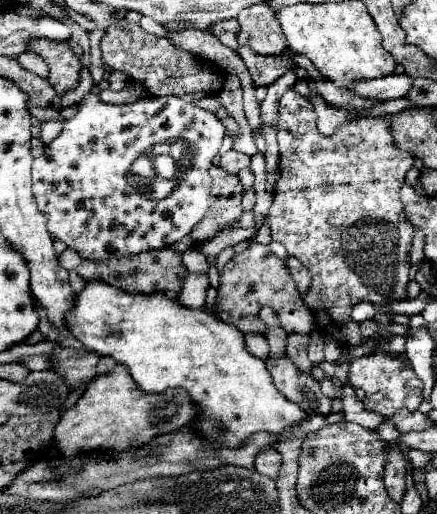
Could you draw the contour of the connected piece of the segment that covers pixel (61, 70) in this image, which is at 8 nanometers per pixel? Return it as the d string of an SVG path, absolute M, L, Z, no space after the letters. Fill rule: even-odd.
M40 38L34 42L30 52L40 54L46 60L46 64L50 66L48 80L56 88L58 94L64 94L66 90L76 86L80 62L78 62L76 54L66 44L60 44L60 42L56 44L52 40Z

